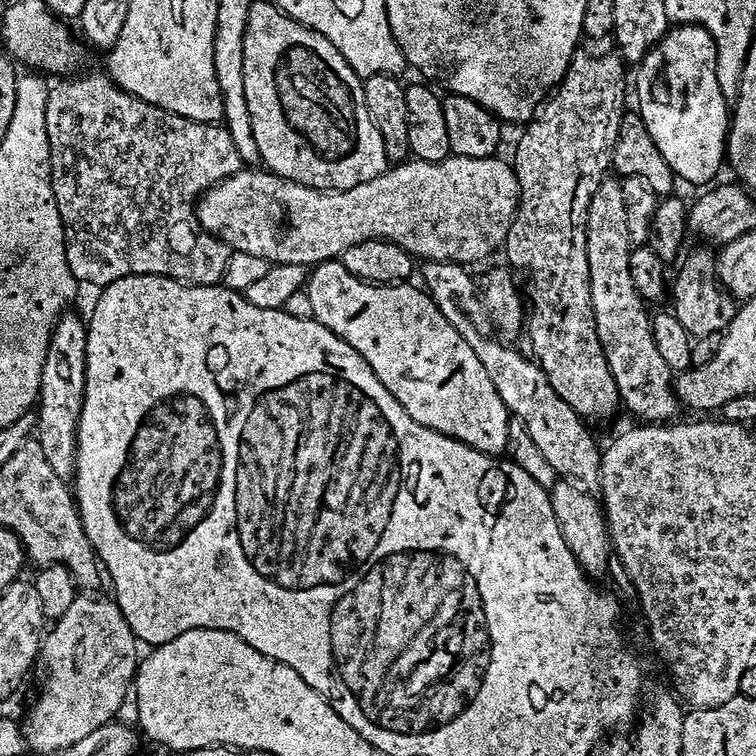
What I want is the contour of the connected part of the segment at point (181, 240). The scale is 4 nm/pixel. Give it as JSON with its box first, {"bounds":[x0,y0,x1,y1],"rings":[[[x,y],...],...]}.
{"bounds":[46,71,244,286],"rings":[[[103,71],[92,72],[89,76],[73,75],[71,78],[60,78],[49,87],[46,98],[46,138],[50,146],[48,169],[52,175],[52,193],[58,206],[60,221],[64,227],[64,249],[66,262],[70,266],[70,274],[81,285],[96,284],[103,286],[118,278],[127,276],[168,276],[172,280],[180,280],[184,284],[218,284],[223,281],[226,265],[232,256],[232,249],[219,236],[207,232],[200,226],[196,217],[196,206],[201,196],[208,192],[225,178],[243,169],[244,163],[238,150],[235,149],[233,138],[227,128],[216,122],[198,122],[130,94],[124,88],[119,88],[111,76]]]}

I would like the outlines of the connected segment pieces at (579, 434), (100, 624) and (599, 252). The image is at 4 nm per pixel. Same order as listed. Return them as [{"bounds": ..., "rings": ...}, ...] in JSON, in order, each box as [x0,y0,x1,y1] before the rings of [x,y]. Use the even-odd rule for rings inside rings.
[{"bounds":[420,260,602,490],"rings":[[[429,260],[423,267],[420,272],[424,279],[423,287],[438,306],[438,310],[442,310],[446,322],[450,322],[450,326],[454,326],[454,330],[458,330],[458,334],[462,334],[462,338],[470,342],[470,350],[478,354],[478,362],[482,362],[486,374],[490,374],[490,382],[494,382],[494,390],[498,390],[509,413],[528,425],[530,438],[534,438],[534,446],[542,450],[542,458],[550,462],[557,477],[567,478],[588,490],[595,489],[600,483],[602,448],[601,445],[596,445],[591,430],[584,425],[587,424],[585,417],[579,416],[570,406],[570,402],[562,402],[558,390],[550,386],[546,374],[535,359],[515,352],[508,345],[511,343],[495,335],[484,335],[479,322],[459,304],[460,296],[472,296],[475,292],[477,295],[478,292],[477,281],[476,284],[472,281],[472,276],[468,273],[471,271],[465,265],[446,260]]]},{"bounds":[22,590,138,754],"rings":[[[92,590],[77,594],[66,614],[43,637],[38,668],[44,671],[44,677],[40,680],[40,693],[22,724],[33,753],[59,754],[74,742],[82,742],[86,734],[109,723],[124,699],[129,699],[138,667],[138,641],[115,599],[96,595],[100,594]]]},{"bounds":[586,178,682,422],"rings":[[[605,178],[598,186],[598,194],[590,202],[588,224],[586,225],[586,258],[590,262],[590,298],[594,306],[596,329],[604,341],[604,350],[608,354],[608,365],[614,374],[614,382],[620,391],[620,399],[625,409],[629,408],[644,422],[668,422],[676,411],[682,408],[680,398],[674,387],[672,367],[662,358],[658,346],[652,337],[652,321],[647,312],[644,297],[638,294],[634,278],[630,274],[630,254],[633,243],[627,229],[626,198],[619,179]]]}]

